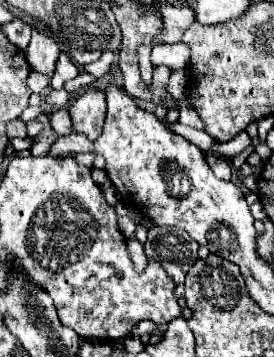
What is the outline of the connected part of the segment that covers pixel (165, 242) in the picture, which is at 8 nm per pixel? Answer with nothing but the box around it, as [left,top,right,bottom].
[144,227,198,285]

